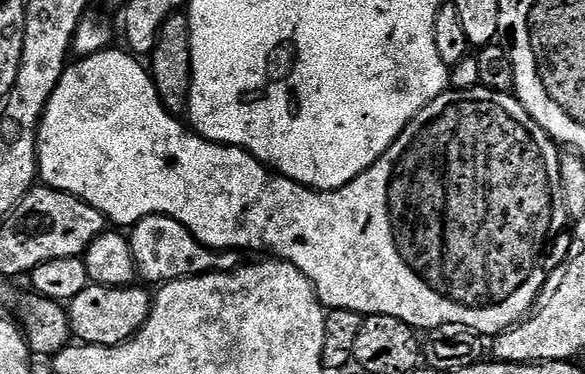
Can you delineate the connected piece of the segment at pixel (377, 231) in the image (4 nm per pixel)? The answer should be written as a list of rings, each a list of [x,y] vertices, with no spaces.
[[[112,46],[106,52],[98,52],[92,56],[84,56],[76,59],[74,62],[68,63],[66,70],[61,74],[61,82],[57,82],[57,90],[53,90],[53,94],[49,98],[49,102],[43,111],[43,121],[39,124],[39,175],[38,179],[42,181],[46,187],[54,188],[56,192],[68,192],[71,196],[75,196],[79,200],[84,200],[89,206],[93,206],[99,212],[102,212],[107,217],[108,221],[115,226],[123,226],[119,224],[127,224],[133,226],[138,220],[143,220],[147,216],[168,216],[177,222],[181,222],[181,226],[185,226],[191,231],[196,238],[205,245],[206,248],[212,250],[244,250],[248,248],[251,252],[259,252],[262,248],[268,248],[272,257],[289,262],[293,266],[297,266],[297,270],[301,270],[301,274],[305,274],[305,278],[309,278],[309,282],[315,286],[315,296],[319,299],[320,304],[324,309],[330,310],[340,308],[341,310],[353,310],[359,313],[360,316],[366,318],[368,316],[388,316],[389,318],[397,318],[401,322],[405,322],[411,328],[416,330],[430,330],[439,328],[442,324],[456,324],[462,328],[472,328],[484,338],[494,338],[500,332],[505,332],[509,328],[514,328],[520,320],[524,319],[535,307],[539,299],[539,291],[545,286],[547,277],[553,271],[553,263],[551,264],[551,251],[555,248],[555,236],[559,236],[563,232],[563,227],[569,224],[569,217],[563,210],[559,210],[554,216],[553,213],[547,212],[547,160],[543,156],[539,156],[539,144],[535,140],[531,140],[532,129],[529,127],[527,112],[524,110],[519,101],[514,95],[507,92],[492,92],[490,88],[482,86],[470,88],[464,92],[448,90],[440,94],[433,102],[429,102],[429,106],[422,108],[419,113],[412,118],[409,126],[405,126],[405,130],[393,142],[393,146],[389,146],[389,150],[385,154],[381,154],[381,158],[369,170],[365,170],[357,178],[353,178],[353,182],[349,182],[345,186],[341,186],[332,192],[317,192],[314,188],[306,188],[303,184],[295,184],[289,178],[276,174],[267,165],[262,164],[260,160],[256,160],[245,151],[244,148],[234,148],[228,144],[214,144],[211,140],[206,140],[204,136],[196,134],[190,127],[179,125],[180,121],[168,112],[167,107],[161,102],[161,98],[155,89],[155,83],[151,81],[151,73],[146,67],[143,68],[138,59],[130,51],[122,50],[118,52],[118,47]]]

